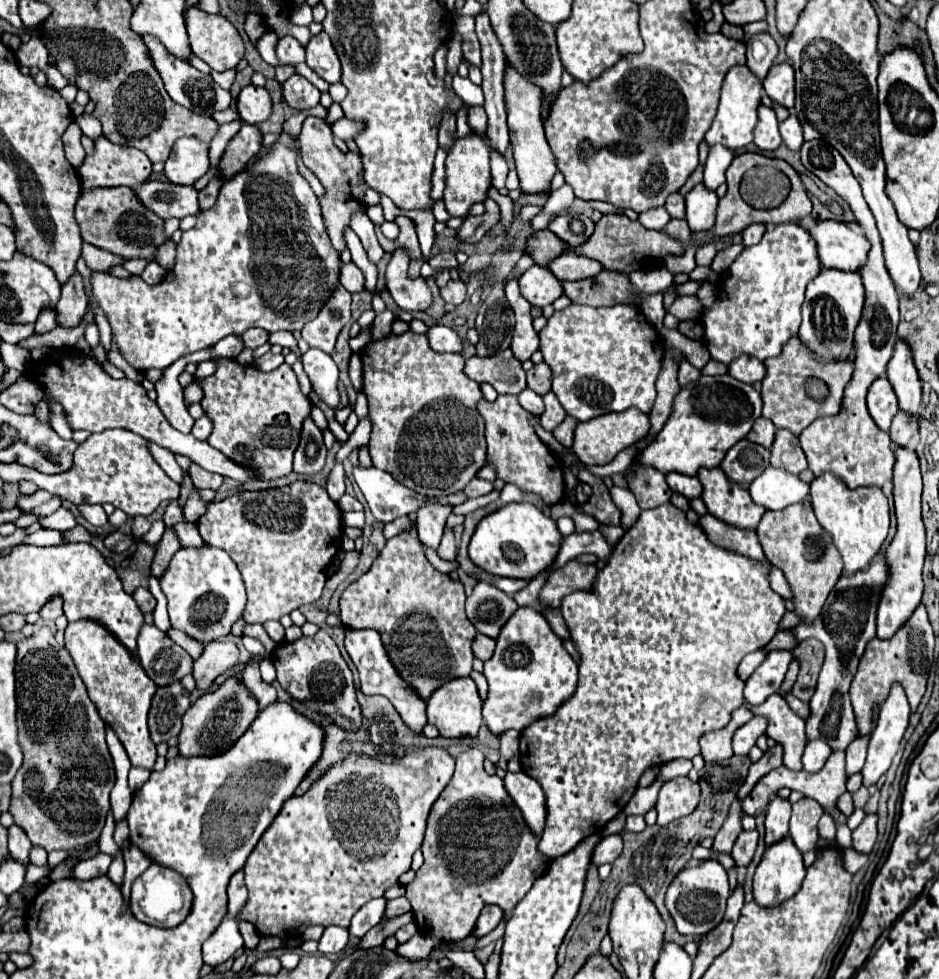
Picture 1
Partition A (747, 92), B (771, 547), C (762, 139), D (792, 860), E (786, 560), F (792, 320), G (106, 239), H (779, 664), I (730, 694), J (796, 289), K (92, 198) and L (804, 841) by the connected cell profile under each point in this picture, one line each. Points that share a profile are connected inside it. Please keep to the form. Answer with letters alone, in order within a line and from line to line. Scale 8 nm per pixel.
A
B E
C
D
F J
G K
H
I
L

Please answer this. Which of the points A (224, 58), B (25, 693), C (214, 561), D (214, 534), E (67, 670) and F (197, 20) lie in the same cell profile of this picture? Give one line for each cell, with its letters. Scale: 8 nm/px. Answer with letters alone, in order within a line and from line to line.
A F
B E
C
D

